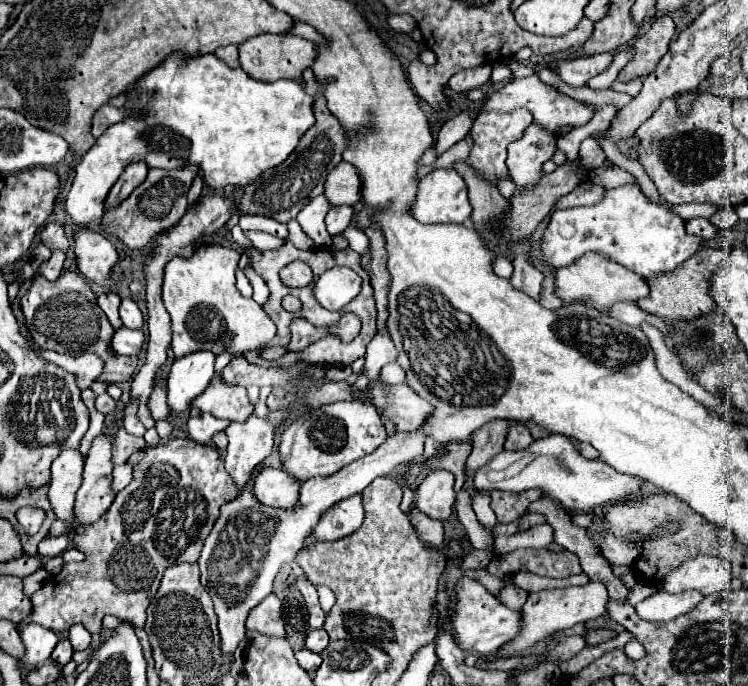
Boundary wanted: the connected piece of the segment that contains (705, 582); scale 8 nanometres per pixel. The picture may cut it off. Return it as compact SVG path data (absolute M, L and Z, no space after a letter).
M697 557L683 563L677 571L673 571L673 575L667 575L661 583L661 589L671 595L681 591L699 591L703 595L711 595L729 589L729 583L729 563L713 557Z

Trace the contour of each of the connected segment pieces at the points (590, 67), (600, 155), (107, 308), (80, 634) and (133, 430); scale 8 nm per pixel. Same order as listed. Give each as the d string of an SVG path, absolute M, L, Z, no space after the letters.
M615 49L607 51L607 53L599 53L593 57L581 57L581 59L573 59L573 61L557 61L557 71L559 77L571 85L571 87L583 87L587 85L587 81L599 73L603 73L613 57L615 57Z
M589 137L585 139L579 150L580 160L588 170L594 170L604 165L606 155L595 141Z
M113 291L103 293L103 295L97 297L97 303L99 303L99 307L103 309L103 313L107 315L109 323L113 325L113 329L119 329L119 327L121 327L121 319L119 319L119 311L117 311L117 309L119 309L119 303L121 303L119 295L113 293Z
M73 625L69 629L69 641L73 645L73 651L83 651L91 643L91 633L83 625Z
M130 401L125 408L124 428L129 434L143 437L145 434L145 427L140 421L137 421L136 412L138 404L135 401Z

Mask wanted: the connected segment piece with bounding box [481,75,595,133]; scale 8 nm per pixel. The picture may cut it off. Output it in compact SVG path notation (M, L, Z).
M537 75L523 77L523 79L511 79L503 89L495 91L481 107L483 107L483 111L511 111L515 107L525 107L525 109L529 109L533 113L533 119L537 123L541 123L545 129L549 129L551 133L555 131L555 127L567 125L567 123L575 125L575 127L585 125L595 113L593 105L573 101L571 97L563 95L561 91L555 91L551 85L545 85Z

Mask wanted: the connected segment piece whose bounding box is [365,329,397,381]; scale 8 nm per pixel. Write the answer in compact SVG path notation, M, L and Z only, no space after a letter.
M387 329L377 331L377 335L373 337L373 341L367 347L367 355L365 355L365 373L371 381L377 381L377 375L381 371L381 367L385 363L395 361L397 357L397 349L393 347L393 341L387 335Z

